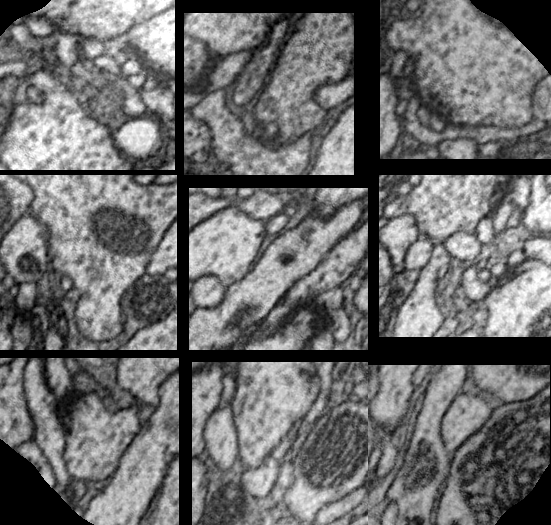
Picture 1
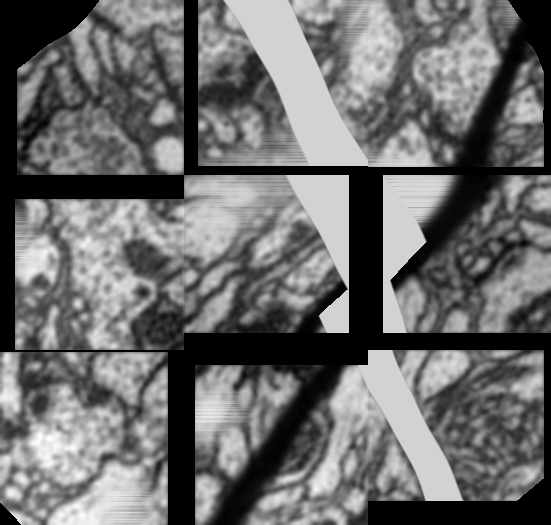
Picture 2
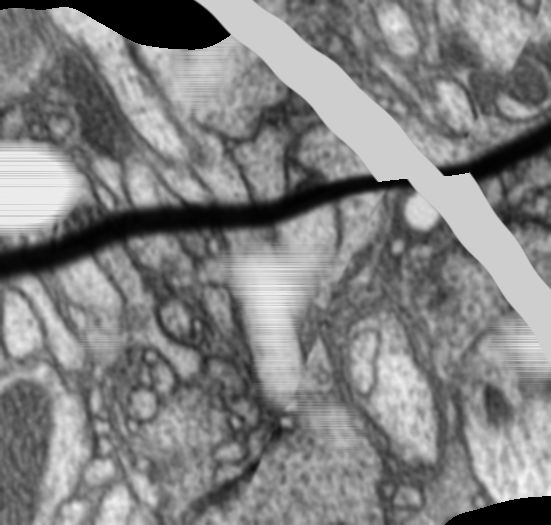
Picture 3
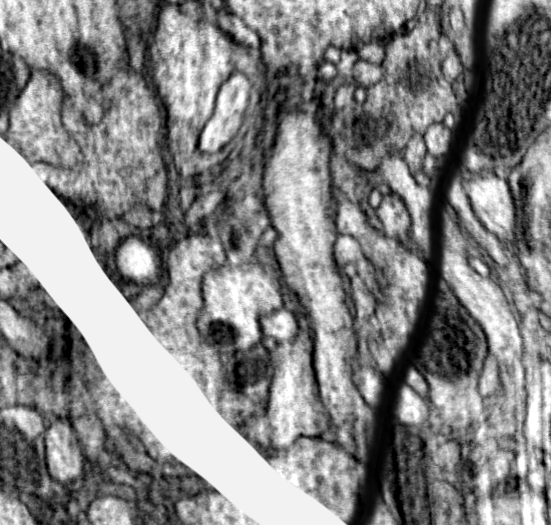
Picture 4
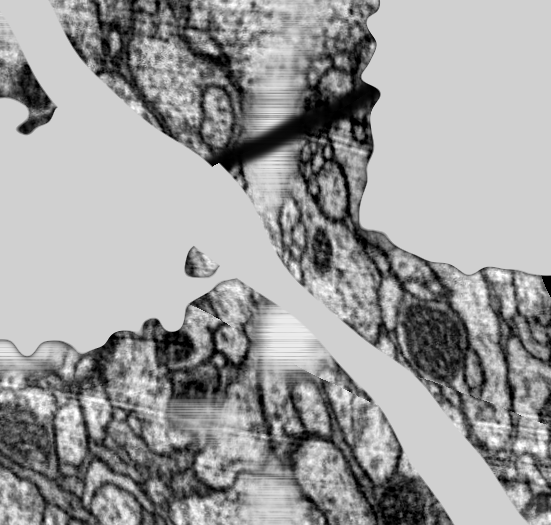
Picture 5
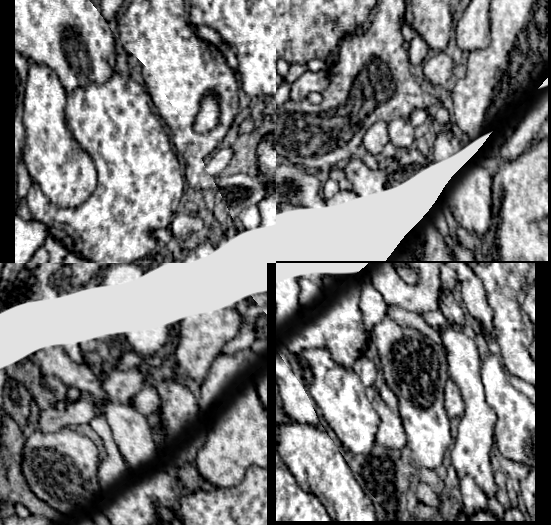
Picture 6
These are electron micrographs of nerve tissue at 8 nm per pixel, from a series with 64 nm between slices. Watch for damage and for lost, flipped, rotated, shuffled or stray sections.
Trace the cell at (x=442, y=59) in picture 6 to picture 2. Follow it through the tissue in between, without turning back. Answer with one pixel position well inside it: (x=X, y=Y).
(x=539, y=233)

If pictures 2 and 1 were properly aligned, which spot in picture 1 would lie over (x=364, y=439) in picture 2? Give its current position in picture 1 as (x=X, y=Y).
(x=402, y=442)

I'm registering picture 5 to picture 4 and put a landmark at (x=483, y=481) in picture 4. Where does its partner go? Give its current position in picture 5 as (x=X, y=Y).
(x=518, y=492)

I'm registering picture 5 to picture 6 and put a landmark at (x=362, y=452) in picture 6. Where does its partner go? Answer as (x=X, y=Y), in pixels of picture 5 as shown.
(x=385, y=488)

